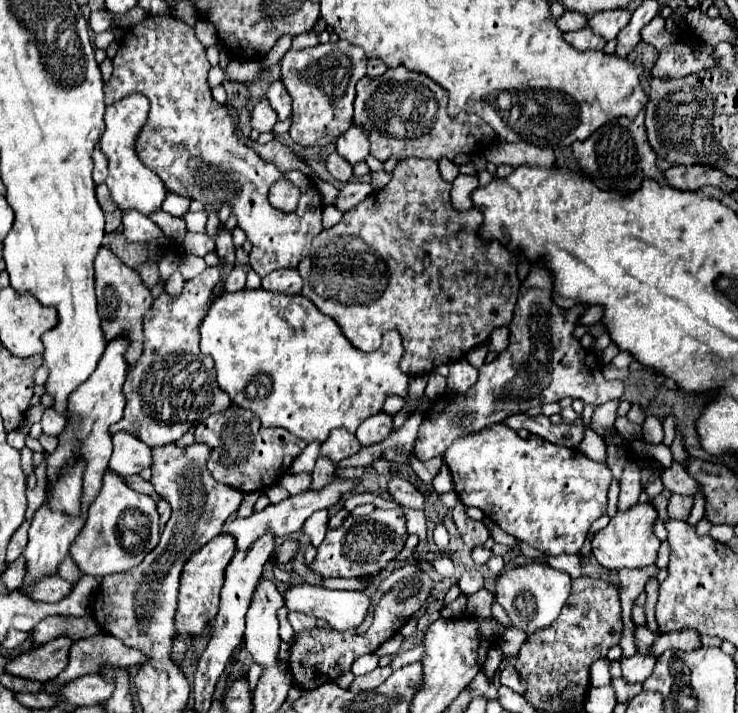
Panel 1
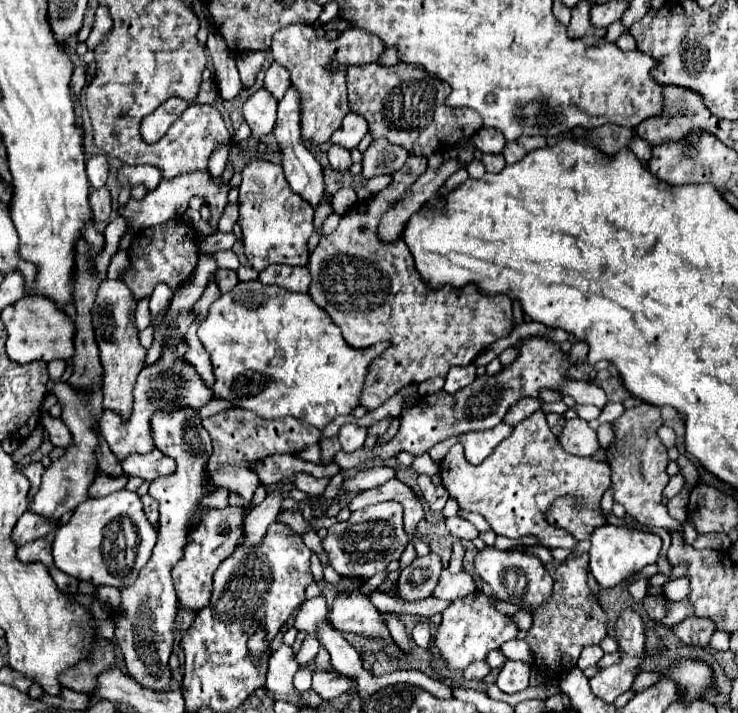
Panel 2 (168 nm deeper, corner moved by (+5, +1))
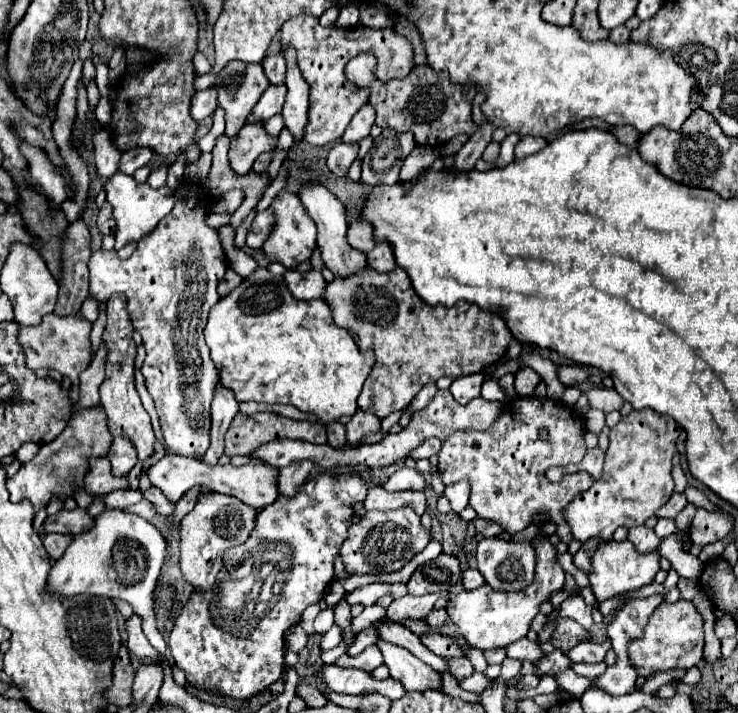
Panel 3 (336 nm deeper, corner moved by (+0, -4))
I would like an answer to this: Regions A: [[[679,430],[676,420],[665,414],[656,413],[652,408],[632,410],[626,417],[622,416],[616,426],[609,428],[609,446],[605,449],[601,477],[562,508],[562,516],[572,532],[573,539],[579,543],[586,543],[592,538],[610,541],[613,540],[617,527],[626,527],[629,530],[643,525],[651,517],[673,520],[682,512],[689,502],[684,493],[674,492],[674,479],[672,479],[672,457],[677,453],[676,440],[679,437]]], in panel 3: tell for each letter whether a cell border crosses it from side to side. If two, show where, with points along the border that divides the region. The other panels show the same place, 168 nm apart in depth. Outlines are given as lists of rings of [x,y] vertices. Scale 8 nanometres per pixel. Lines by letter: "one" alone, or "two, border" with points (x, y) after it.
A: two, border (675, 492), (657, 511), (657, 516)

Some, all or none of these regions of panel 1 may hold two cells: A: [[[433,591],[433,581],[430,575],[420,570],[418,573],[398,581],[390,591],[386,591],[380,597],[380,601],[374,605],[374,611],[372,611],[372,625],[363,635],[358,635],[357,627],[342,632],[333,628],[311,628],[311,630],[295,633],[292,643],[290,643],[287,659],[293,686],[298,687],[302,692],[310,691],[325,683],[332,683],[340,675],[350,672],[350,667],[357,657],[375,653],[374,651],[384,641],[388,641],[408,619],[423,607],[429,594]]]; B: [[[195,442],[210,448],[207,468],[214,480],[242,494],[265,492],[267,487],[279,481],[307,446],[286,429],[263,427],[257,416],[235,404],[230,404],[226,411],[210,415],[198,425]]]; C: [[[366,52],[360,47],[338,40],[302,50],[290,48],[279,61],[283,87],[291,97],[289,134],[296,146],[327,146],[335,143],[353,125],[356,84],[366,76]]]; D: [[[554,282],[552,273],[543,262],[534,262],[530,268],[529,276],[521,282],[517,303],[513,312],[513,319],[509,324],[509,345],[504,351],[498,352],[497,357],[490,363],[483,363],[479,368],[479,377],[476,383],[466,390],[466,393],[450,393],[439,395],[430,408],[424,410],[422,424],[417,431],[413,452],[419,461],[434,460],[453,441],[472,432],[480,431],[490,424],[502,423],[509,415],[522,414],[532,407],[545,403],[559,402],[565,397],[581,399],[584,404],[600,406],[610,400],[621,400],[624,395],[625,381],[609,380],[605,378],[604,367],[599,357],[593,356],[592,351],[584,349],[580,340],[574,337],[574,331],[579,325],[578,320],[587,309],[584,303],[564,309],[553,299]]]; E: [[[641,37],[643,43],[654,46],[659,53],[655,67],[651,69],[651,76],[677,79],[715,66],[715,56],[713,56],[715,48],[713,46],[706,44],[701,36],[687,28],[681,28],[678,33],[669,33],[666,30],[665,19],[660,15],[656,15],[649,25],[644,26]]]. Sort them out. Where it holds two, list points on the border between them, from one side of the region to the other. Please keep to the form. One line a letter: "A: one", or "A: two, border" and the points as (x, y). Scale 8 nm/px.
A: one
B: one
C: one
D: one
E: one

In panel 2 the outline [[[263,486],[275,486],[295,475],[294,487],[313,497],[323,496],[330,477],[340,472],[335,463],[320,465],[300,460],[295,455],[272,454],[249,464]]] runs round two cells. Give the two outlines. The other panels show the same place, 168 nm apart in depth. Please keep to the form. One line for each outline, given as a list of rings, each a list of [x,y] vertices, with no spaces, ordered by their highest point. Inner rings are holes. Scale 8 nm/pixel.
[[[272,454],[266,458],[257,459],[249,464],[249,468],[257,474],[263,486],[275,486],[281,481],[286,481],[292,474],[304,473],[321,479],[330,478],[340,472],[340,468],[335,463],[314,464],[289,454]]]
[[[300,473],[295,475],[294,482],[294,487],[297,487],[300,491],[306,492],[306,494],[313,497],[320,497],[323,496],[330,478],[317,479],[313,475]]]

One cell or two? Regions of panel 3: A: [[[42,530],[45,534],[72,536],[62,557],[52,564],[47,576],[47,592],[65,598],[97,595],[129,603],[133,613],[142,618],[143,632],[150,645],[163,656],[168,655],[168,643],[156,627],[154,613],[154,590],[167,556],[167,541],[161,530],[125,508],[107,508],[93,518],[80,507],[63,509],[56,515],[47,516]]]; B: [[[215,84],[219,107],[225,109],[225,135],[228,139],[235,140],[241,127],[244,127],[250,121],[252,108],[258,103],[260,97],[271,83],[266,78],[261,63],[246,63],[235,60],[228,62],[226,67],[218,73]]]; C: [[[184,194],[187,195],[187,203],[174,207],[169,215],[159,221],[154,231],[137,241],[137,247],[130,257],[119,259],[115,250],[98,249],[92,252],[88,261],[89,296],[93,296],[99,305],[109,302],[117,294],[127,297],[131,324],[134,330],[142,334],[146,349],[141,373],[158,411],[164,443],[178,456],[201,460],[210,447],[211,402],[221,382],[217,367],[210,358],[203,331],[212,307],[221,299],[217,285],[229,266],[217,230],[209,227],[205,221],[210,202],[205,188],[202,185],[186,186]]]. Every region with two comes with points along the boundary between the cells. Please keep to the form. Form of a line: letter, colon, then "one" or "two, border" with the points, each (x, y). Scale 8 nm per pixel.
A: two, border (94, 518), (93, 523), (86, 530), (72, 536)
B: one
C: one

